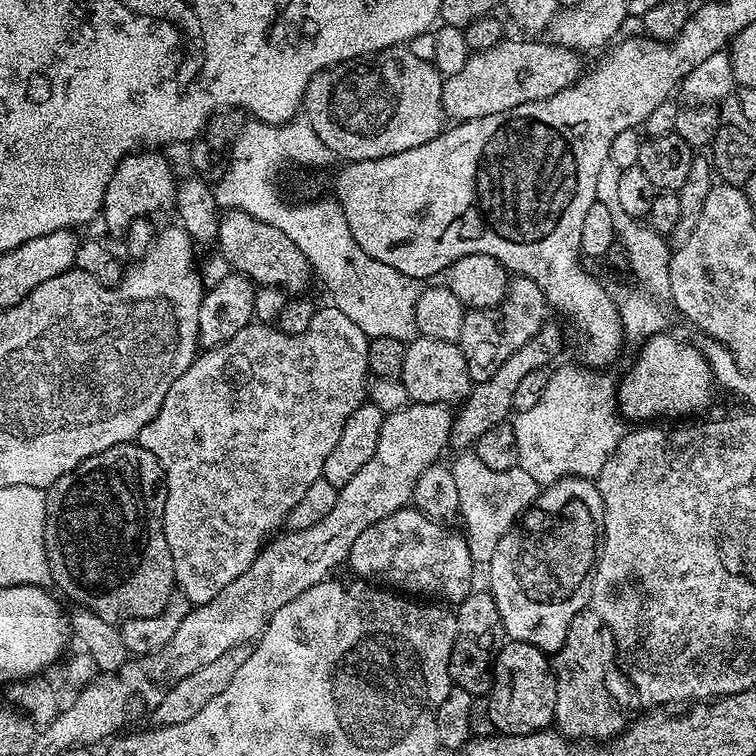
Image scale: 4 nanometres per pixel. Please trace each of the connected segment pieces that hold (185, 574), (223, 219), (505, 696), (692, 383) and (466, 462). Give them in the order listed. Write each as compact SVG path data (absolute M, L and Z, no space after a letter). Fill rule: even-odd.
M331 306L317 310L314 322L310 322L310 330L297 336L286 334L279 327L269 326L267 323L251 322L224 345L201 351L182 374L182 378L178 378L178 382L170 386L170 394L166 394L166 402L162 402L156 417L142 426L138 443L150 450L154 458L158 458L164 471L164 485L168 487L164 507L164 533L170 546L170 554L174 558L174 574L179 591L188 599L189 605L205 604L210 602L210 598L218 598L218 594L222 594L222 590L226 590L226 586L230 586L230 582L234 582L234 578L242 575L254 562L260 549L273 535L271 532L279 524L283 525L290 510L298 506L302 494L306 494L306 490L310 490L310 486L314 486L314 482L323 477L326 458L330 458L330 450L334 450L338 438L342 438L342 426L346 426L346 418L350 418L350 414L354 414L354 410L365 403L370 383L369 339L365 332L354 326L354 322L350 322L350 318L346 318L346 314L342 314L342 310Z
M228 210L220 217L220 231L222 239L218 249L224 255L224 260L229 264L233 273L240 273L248 277L256 286L277 286L288 294L300 294L308 284L308 279L313 279L314 273L311 264L282 234L282 230L274 230L266 222L258 222L258 218L250 218L250 214Z
M508 640L505 648L501 647L494 656L494 667L492 669L492 689L488 691L486 703L488 703L488 720L493 724L497 733L505 736L521 736L522 734L534 734L535 732L543 732L553 723L552 715L554 714L554 698L556 697L556 674L553 665L550 663L549 657L540 648L530 646L521 640Z
M657 334L639 345L640 353L632 364L632 369L618 384L618 412L625 421L656 422L659 416L692 416L700 412L712 400L714 377L706 358L700 353L695 343L687 344L684 340L675 340L672 336Z
M464 450L456 456L450 467L458 493L459 513L467 526L464 529L467 548L475 565L486 566L492 560L502 534L517 523L525 509L537 499L540 485L519 465L508 471L494 471L483 465L475 451Z

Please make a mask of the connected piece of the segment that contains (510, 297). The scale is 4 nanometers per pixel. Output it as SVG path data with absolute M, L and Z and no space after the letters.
M513 275L508 282L508 293L500 304L493 308L474 308L465 311L462 318L462 330L458 341L462 354L466 358L466 366L470 370L473 385L486 382L486 378L494 378L498 366L514 354L514 350L522 350L530 338L545 324L546 314L550 309L538 282L525 276Z

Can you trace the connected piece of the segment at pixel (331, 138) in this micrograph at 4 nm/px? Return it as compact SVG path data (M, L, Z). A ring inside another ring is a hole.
M404 46L387 48L375 58L357 58L348 60L344 64L336 64L333 68L323 68L312 79L310 86L304 92L302 112L308 124L314 130L314 134L318 138L322 138L322 142L332 151L333 157L340 159L341 156L341 161L344 162L369 160L370 158L386 158L390 154L402 154L402 150L414 150L414 146L422 146L426 142L430 142L445 127L446 117L442 110L442 86L444 85L444 81L445 77L440 75L439 70L437 70L436 65L431 60L418 58L418 54L414 54Z

